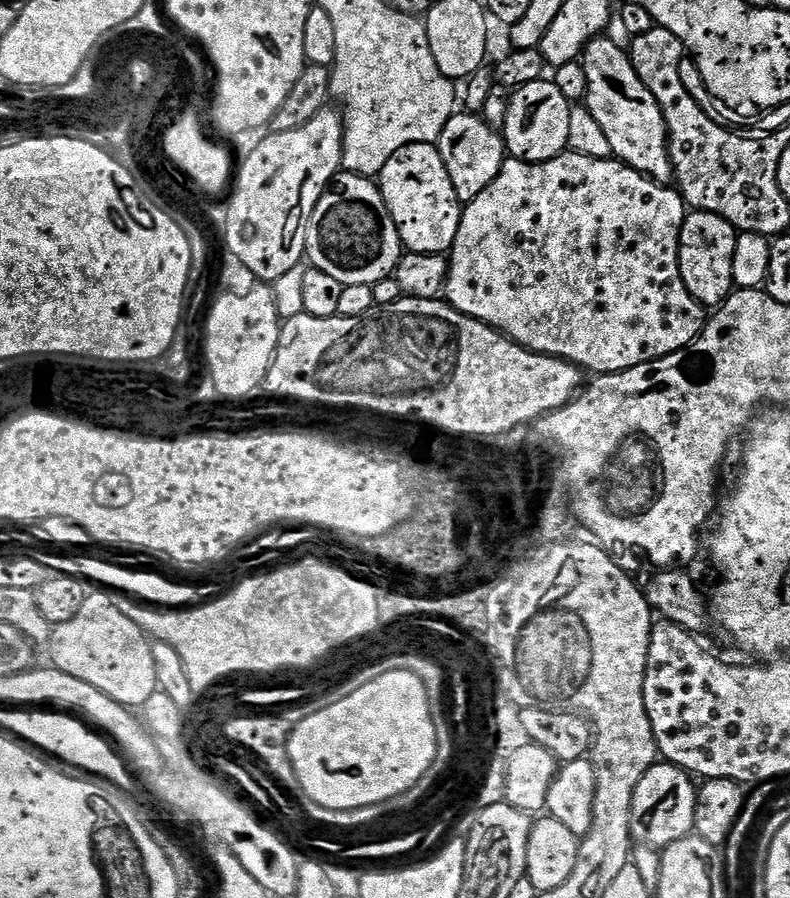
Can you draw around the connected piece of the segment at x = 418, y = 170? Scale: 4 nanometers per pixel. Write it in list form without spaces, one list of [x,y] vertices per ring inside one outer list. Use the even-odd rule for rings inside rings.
[[[411,144],[402,146],[386,166],[382,166],[378,177],[380,193],[398,226],[400,243],[409,252],[418,254],[444,254],[451,249],[454,238],[458,234],[462,205],[458,194],[454,194],[454,182],[450,182],[450,174],[446,174],[446,162],[442,162],[442,154],[436,144]]]

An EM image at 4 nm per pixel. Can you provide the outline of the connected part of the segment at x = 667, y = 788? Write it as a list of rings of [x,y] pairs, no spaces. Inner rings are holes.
[[[658,762],[646,774],[634,790],[634,802],[630,810],[630,830],[636,844],[645,844],[661,850],[669,848],[683,836],[693,835],[696,826],[697,785],[693,777],[676,764]]]

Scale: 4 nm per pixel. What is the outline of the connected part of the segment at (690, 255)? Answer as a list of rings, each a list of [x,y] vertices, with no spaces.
[[[692,210],[685,215],[680,231],[680,273],[682,282],[686,282],[686,290],[690,290],[690,294],[698,303],[719,306],[727,296],[732,295],[737,235],[738,229],[718,214]]]

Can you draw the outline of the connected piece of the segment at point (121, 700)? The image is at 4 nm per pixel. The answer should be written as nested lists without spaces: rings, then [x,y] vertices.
[[[96,590],[82,602],[82,610],[70,622],[53,627],[50,664],[66,674],[74,674],[74,678],[82,678],[82,682],[90,682],[102,694],[110,694],[114,702],[136,710],[158,691],[152,645],[146,633],[118,610],[115,599],[107,591]]]

